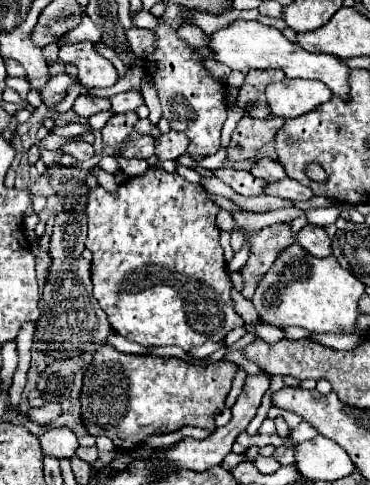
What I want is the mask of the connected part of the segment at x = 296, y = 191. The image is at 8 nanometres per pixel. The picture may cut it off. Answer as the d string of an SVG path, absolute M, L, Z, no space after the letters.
M283 179L277 183L267 185L267 195L275 195L275 197L283 197L283 199L291 199L291 201L307 201L313 197L313 191L305 185L301 185L295 179Z

